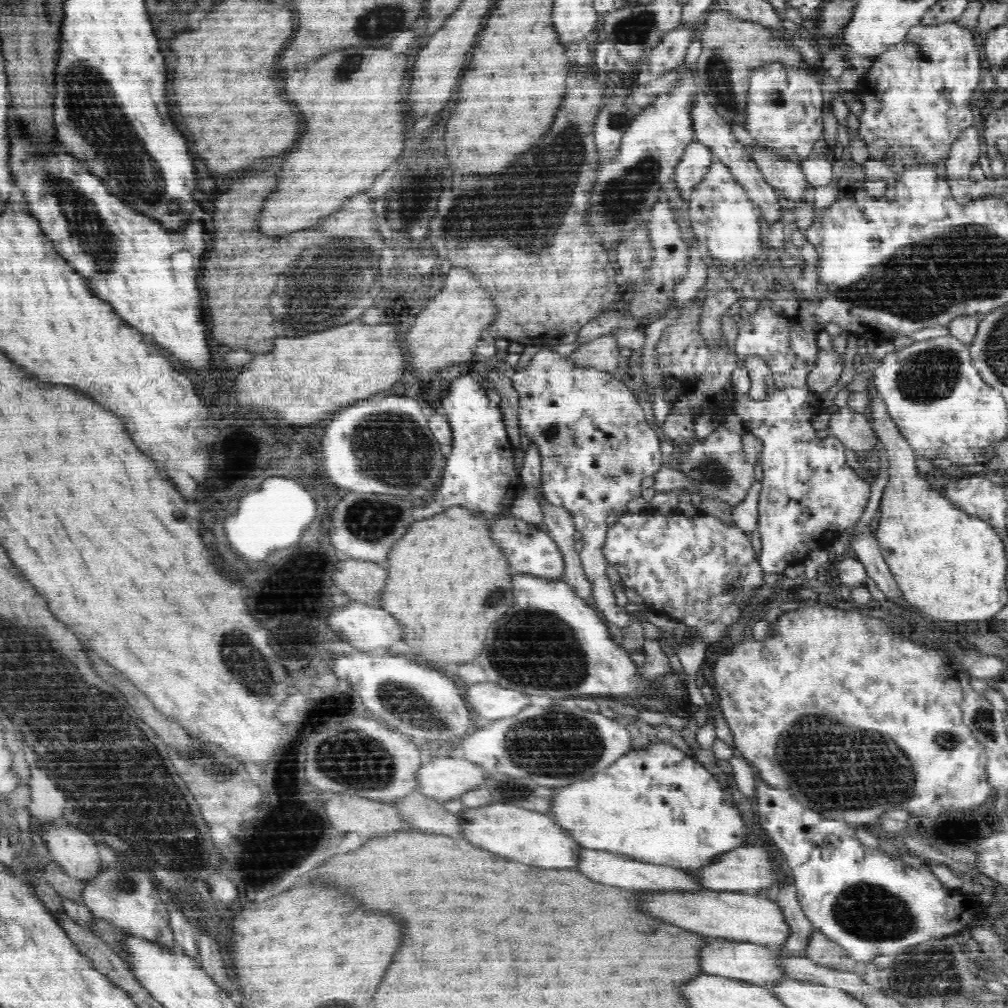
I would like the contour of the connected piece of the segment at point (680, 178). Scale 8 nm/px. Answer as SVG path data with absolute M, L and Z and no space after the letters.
M697 142L688 146L675 168L675 181L680 188L680 193L690 198L692 190L695 190L695 186L700 184L705 173L708 172L708 166L713 161L707 147Z

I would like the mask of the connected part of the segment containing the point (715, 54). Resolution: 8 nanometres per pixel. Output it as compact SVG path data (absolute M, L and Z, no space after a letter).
M709 10L701 22L698 36L702 40L702 52L695 64L698 75L698 90L702 90L707 96L708 102L716 109L716 112L728 123L746 126L747 90L751 72L758 67L773 61L781 61L788 65L806 64L802 55L790 44L786 45L770 29L760 24L736 18L726 11Z

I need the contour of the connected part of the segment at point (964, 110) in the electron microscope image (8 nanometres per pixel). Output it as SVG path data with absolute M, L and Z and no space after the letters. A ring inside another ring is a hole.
M955 22L912 26L904 40L892 44L877 58L872 60L868 72L859 78L855 90L860 96L858 100L863 104L863 112L859 116L859 135L868 144L870 160L879 160L891 166L889 183L905 165L926 164L934 167L938 160L948 160L954 140L960 138L968 126L975 126L970 96L979 89L984 70L980 67L974 32Z

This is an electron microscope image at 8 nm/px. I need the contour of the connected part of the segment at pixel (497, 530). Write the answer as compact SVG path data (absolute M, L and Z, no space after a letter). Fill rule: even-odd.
M507 516L494 517L496 522L492 528L492 539L496 543L500 543L504 555L510 563L510 571L512 575L524 574L534 575L536 578L548 579L549 582L553 580L562 579L565 571L565 564L563 563L563 553L560 552L555 539L544 530L534 524L525 522L524 520Z

